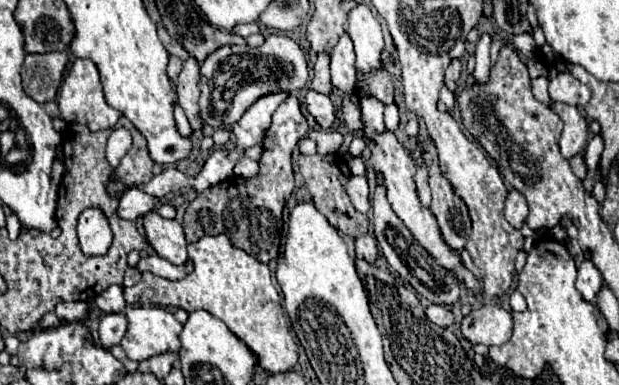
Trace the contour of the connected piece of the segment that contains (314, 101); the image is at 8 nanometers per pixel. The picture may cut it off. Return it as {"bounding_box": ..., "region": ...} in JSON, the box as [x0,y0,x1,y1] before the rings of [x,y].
{"bounding_box":[304,91,334,129],"region":[[[308,91],[304,103],[306,103],[308,113],[316,119],[316,123],[322,129],[330,129],[332,127],[332,123],[334,123],[334,105],[332,105],[328,95],[322,95],[322,93],[316,93],[316,91]]]}

